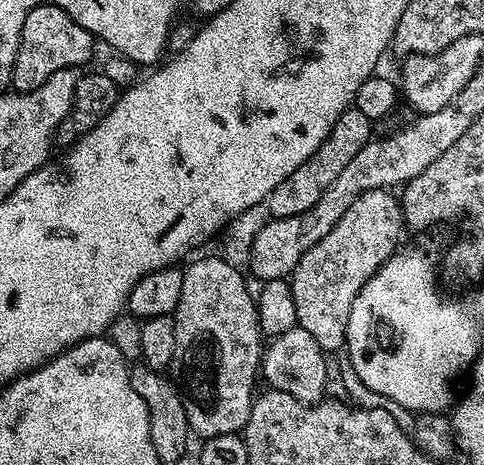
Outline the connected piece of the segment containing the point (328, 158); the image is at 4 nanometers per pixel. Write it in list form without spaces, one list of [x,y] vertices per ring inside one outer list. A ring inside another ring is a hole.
[[[353,108],[344,111],[340,120],[336,120],[324,144],[320,144],[320,148],[316,148],[316,152],[312,152],[312,156],[308,156],[308,160],[304,160],[304,164],[300,164],[300,168],[296,168],[292,176],[288,176],[288,180],[283,180],[280,184],[276,184],[276,188],[272,188],[264,203],[265,209],[270,209],[269,217],[273,219],[297,216],[316,205],[320,196],[324,195],[328,186],[351,163],[352,158],[369,144],[372,139],[370,126],[372,120],[364,116],[364,112]]]

